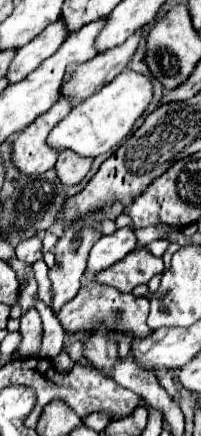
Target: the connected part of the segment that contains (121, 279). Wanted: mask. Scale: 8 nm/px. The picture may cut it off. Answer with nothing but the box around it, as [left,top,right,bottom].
[95,247,165,293]

